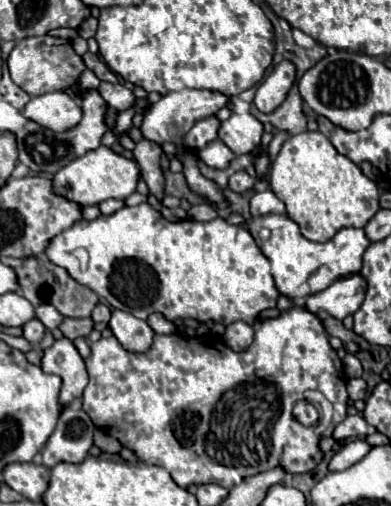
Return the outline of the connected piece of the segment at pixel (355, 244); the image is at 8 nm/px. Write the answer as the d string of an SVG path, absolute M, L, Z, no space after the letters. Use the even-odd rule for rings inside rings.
M270 213L270 215L260 215L260 217L250 217L246 221L246 229L252 233L262 255L266 255L266 259L270 261L276 289L280 291L280 295L286 295L292 301L298 301L298 299L304 301L310 295L326 289L336 279L350 275L350 273L358 273L362 267L362 255L366 247L370 245L370 241L364 235L364 229L340 229L324 245L308 241L300 233L298 225L292 219L288 219L288 215ZM260 227L270 229L270 237L266 241L258 237Z

